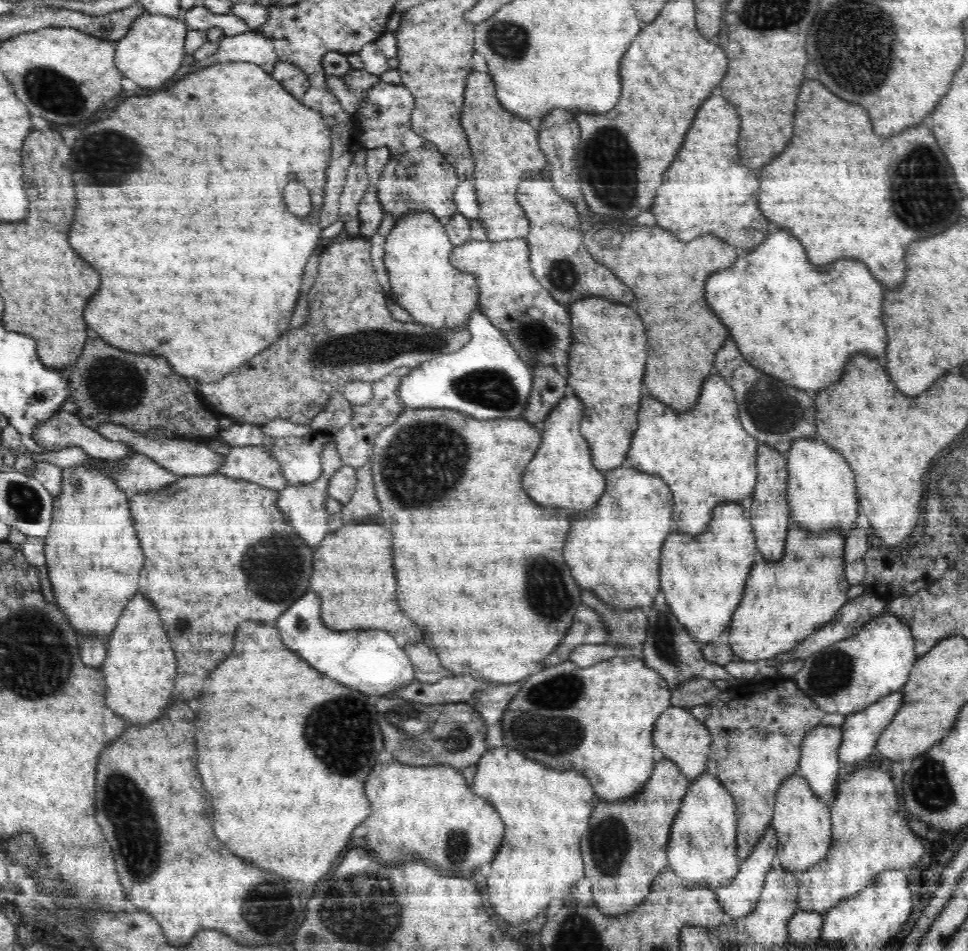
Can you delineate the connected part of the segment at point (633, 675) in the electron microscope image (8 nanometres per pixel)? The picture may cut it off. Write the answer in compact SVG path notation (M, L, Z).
M589 590L581 591L581 604L596 611L608 629L608 643L619 648L621 654L587 668L567 661L526 678L500 718L503 744L510 750L522 750L526 758L538 758L538 762L546 762L546 766L558 766L558 770L566 770L566 766L578 766L578 770L582 770L587 781L594 786L597 801L620 802L639 793L650 780L658 757L652 740L654 726L659 714L671 706L671 689L662 675L642 659L643 644L649 628L647 612L642 609L616 611L604 605Z

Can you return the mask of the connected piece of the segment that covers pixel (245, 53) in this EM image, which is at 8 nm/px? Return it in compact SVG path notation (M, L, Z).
M250 30L236 36L225 36L212 56L204 60L194 58L193 68L207 68L224 62L252 62L272 75L278 60L273 42L255 30Z

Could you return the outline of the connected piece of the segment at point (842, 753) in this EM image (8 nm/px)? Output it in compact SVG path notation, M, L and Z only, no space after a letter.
M894 691L846 716L842 726L842 742L838 750L839 762L856 766L869 760L870 754L876 751L876 743L883 731L894 720L902 706L903 694Z

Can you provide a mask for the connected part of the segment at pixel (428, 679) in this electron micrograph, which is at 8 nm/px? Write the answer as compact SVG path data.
M420 642L406 645L403 649L413 663L416 679L426 683L435 683L441 678L453 676L447 668L441 665L439 657L433 649L426 646L426 643Z

